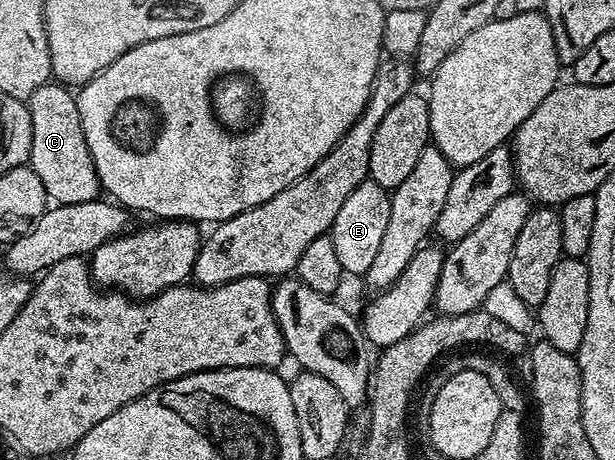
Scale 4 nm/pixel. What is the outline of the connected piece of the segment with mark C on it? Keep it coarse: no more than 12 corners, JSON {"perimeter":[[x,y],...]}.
{"perimeter":[[39,86],[28,167],[54,205],[91,202],[95,174],[77,97]]}

